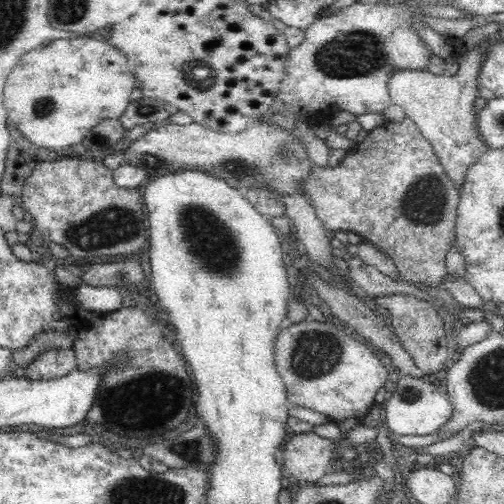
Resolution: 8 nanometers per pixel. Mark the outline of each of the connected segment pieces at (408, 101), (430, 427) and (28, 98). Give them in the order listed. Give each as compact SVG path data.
M475 46L473 50L457 59L459 69L454 78L445 75L436 76L428 70L394 68L387 83L390 102L403 108L405 116L415 122L419 131L432 144L436 157L459 190L470 165L474 165L489 150L481 136L478 136L476 121L474 121L476 111L472 105L479 97L476 84L482 62L483 50Z
M405 375L396 382L396 389L386 398L385 420L390 432L406 436L414 434L416 436L428 436L432 432L438 431L442 424L450 419L452 405L448 397L438 391L438 387L430 379L416 378Z
M98 35L54 40L49 45L28 52L12 68L2 100L7 112L7 124L40 149L58 152L80 143L90 128L102 120L120 118L131 101L132 91L137 88L136 81L126 58Z

